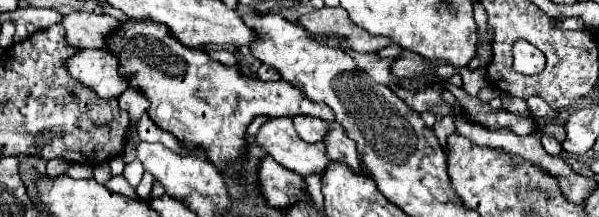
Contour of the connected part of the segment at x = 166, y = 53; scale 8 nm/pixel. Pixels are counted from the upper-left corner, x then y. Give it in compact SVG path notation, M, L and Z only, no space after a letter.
M127 19L127 21L119 23L115 33L111 33L105 39L103 51L111 53L119 59L119 73L129 81L129 87L139 89L147 97L147 101L149 101L147 113L157 127L169 131L187 147L195 147L195 145L203 147L207 151L209 161L215 167L225 169L229 173L237 171L235 161L247 147L245 139L243 139L245 129L257 115L275 113L277 117L281 117L281 115L283 117L311 115L311 117L319 117L323 121L333 119L333 111L329 107L325 107L323 103L309 101L297 87L285 83L283 79L273 81L273 83L265 83L257 77L241 75L237 67L227 67L227 65L211 59L203 49L183 45L177 37L173 37L173 33L163 23Z

